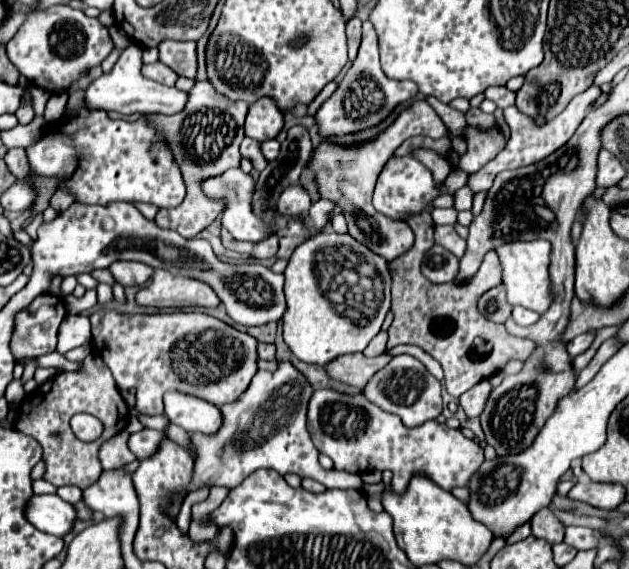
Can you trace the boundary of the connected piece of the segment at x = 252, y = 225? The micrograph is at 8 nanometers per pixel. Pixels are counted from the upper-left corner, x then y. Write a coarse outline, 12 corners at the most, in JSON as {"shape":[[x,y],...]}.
{"shape":[[241,168],[203,182],[223,196],[223,226],[235,240],[263,240],[265,224],[251,212],[255,180]]}

